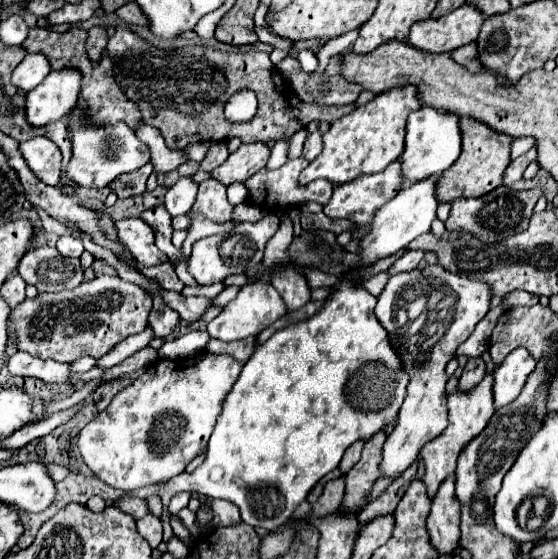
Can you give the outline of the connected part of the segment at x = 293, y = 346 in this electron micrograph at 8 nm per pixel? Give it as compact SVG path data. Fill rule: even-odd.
M426 178L400 190L392 200L388 200L376 212L372 226L358 244L360 260L346 272L346 276L340 278L338 284L332 286L332 294L324 300L324 308L308 320L290 324L288 328L274 332L262 346L254 350L224 402L224 412L220 414L208 442L206 460L194 472L182 472L172 480L160 484L158 496L162 498L164 506L160 518L164 531L163 542L166 543L174 536L169 523L171 514L168 512L168 504L172 496L180 492L194 492L208 498L228 500L238 506L242 522L254 528L264 526L268 530L274 530L290 518L294 508L306 500L308 492L322 476L338 468L346 448L350 448L358 440L368 442L376 432L384 432L388 426L396 426L396 416L400 412L400 404L404 402L410 378L404 372L402 362L388 340L388 332L374 316L376 298L360 286L356 270L372 266L374 262L396 254L414 238L428 232L430 224L436 218L438 206L434 194L436 178Z

